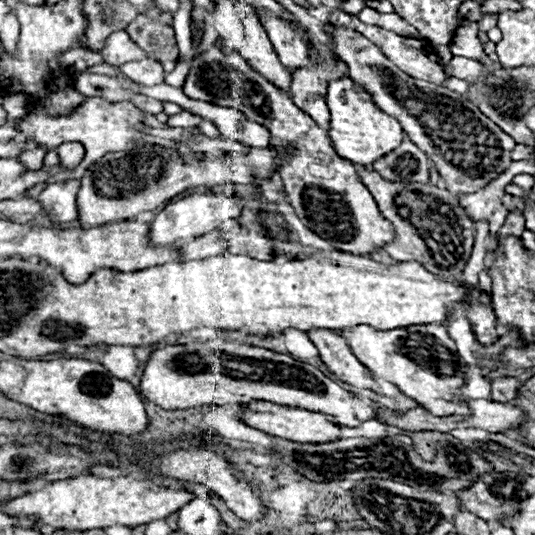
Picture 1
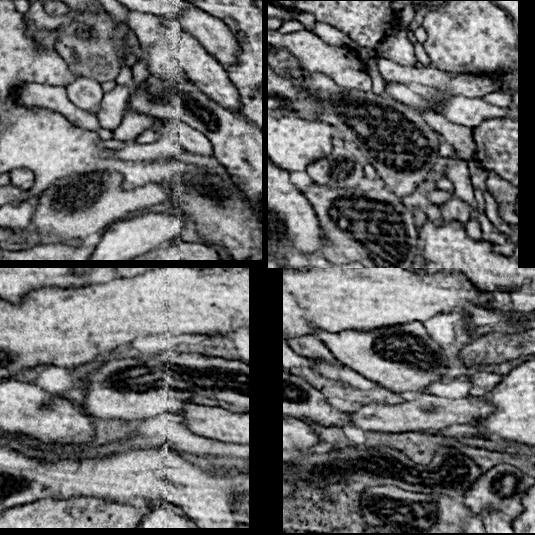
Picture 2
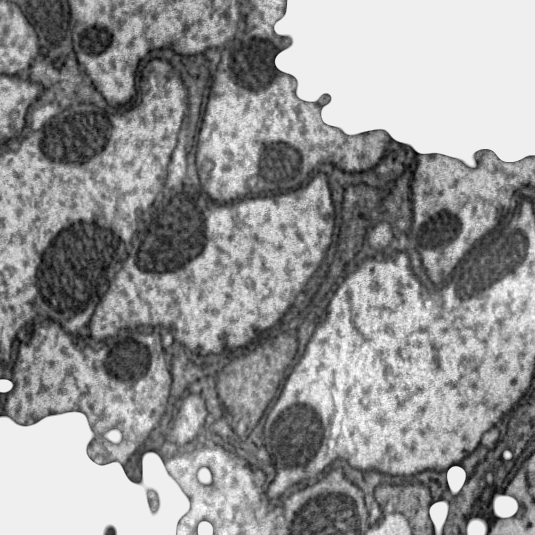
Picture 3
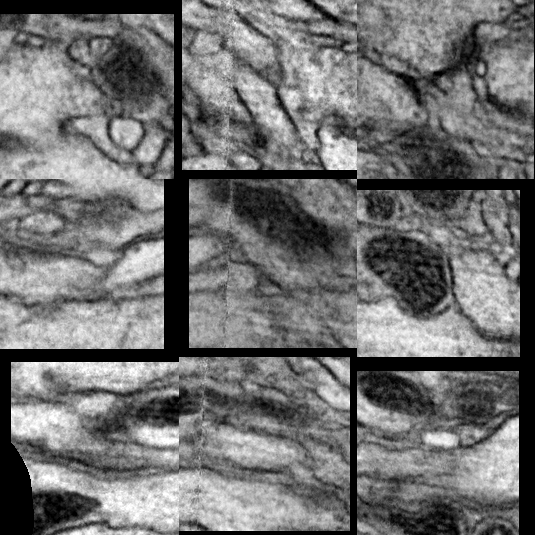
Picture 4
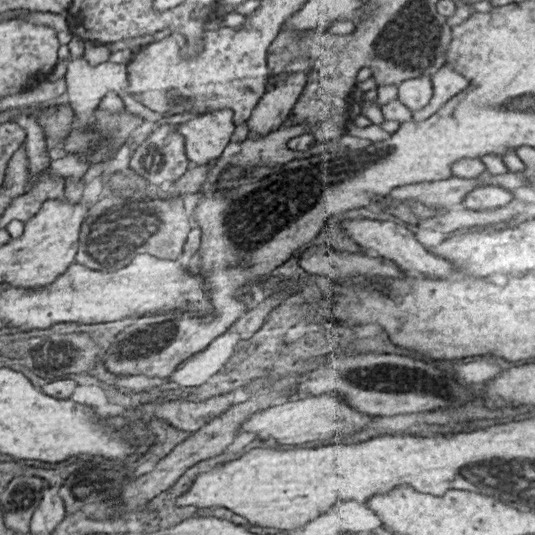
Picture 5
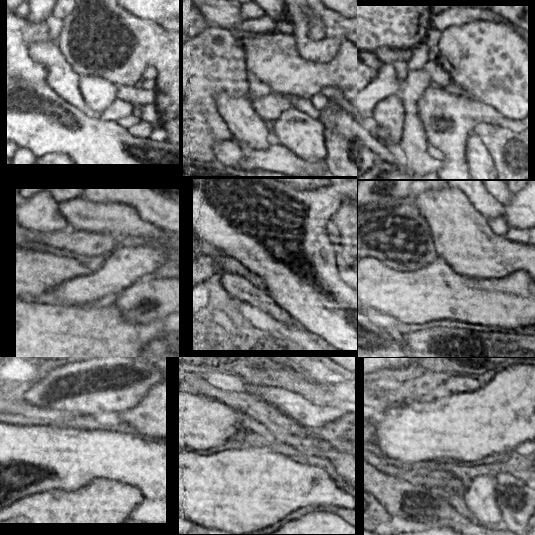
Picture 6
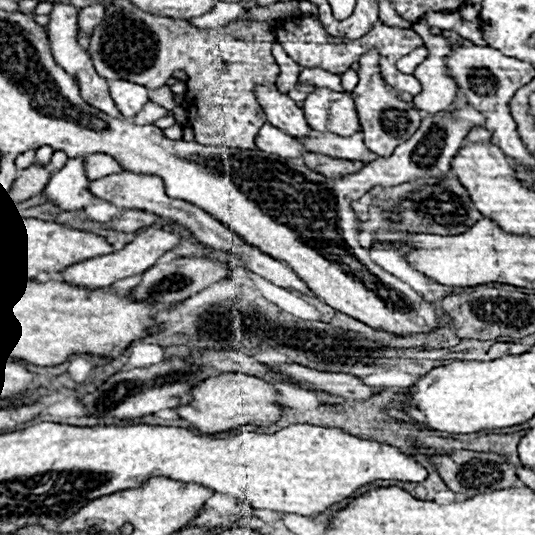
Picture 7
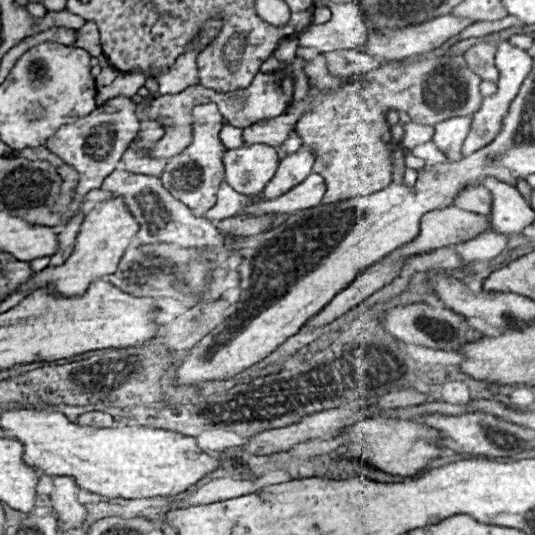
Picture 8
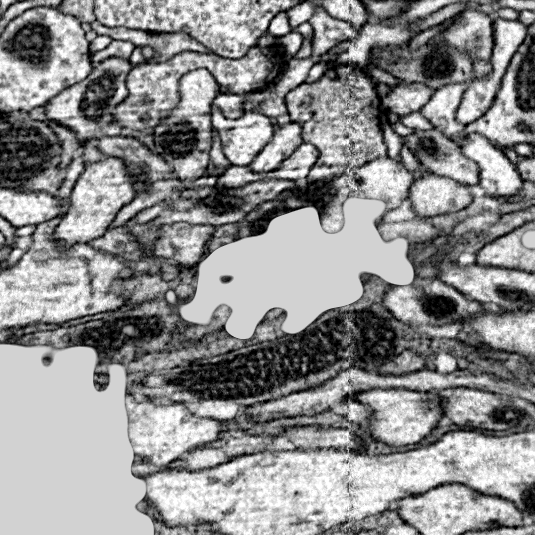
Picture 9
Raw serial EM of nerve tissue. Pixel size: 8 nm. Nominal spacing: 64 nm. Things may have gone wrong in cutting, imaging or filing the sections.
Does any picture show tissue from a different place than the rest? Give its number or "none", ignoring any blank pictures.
3

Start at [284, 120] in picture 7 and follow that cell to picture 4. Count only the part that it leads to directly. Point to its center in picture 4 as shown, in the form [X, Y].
[260, 98]

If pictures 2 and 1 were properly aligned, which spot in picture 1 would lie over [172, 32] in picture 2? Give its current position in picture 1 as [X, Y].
[236, 20]

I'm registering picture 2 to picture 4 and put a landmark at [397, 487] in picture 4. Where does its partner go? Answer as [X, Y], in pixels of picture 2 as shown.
[407, 440]

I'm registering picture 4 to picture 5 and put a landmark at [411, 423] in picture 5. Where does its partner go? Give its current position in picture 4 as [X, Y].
[143, 455]

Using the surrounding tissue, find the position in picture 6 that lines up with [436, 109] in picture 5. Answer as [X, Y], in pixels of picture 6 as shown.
[77, 107]

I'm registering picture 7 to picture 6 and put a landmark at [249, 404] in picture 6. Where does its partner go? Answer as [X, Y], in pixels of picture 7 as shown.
[306, 383]

